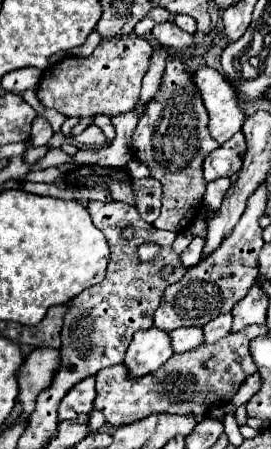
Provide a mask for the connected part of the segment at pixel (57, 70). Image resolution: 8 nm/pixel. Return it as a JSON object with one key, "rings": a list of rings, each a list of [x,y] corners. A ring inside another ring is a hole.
{"rings":[[[135,34],[123,38],[103,40],[91,56],[75,58],[69,56],[43,72],[41,84],[37,88],[37,96],[43,106],[55,108],[63,116],[93,116],[107,114],[117,116],[121,112],[129,112],[135,108],[141,92],[141,80],[149,68],[153,46]]]}

